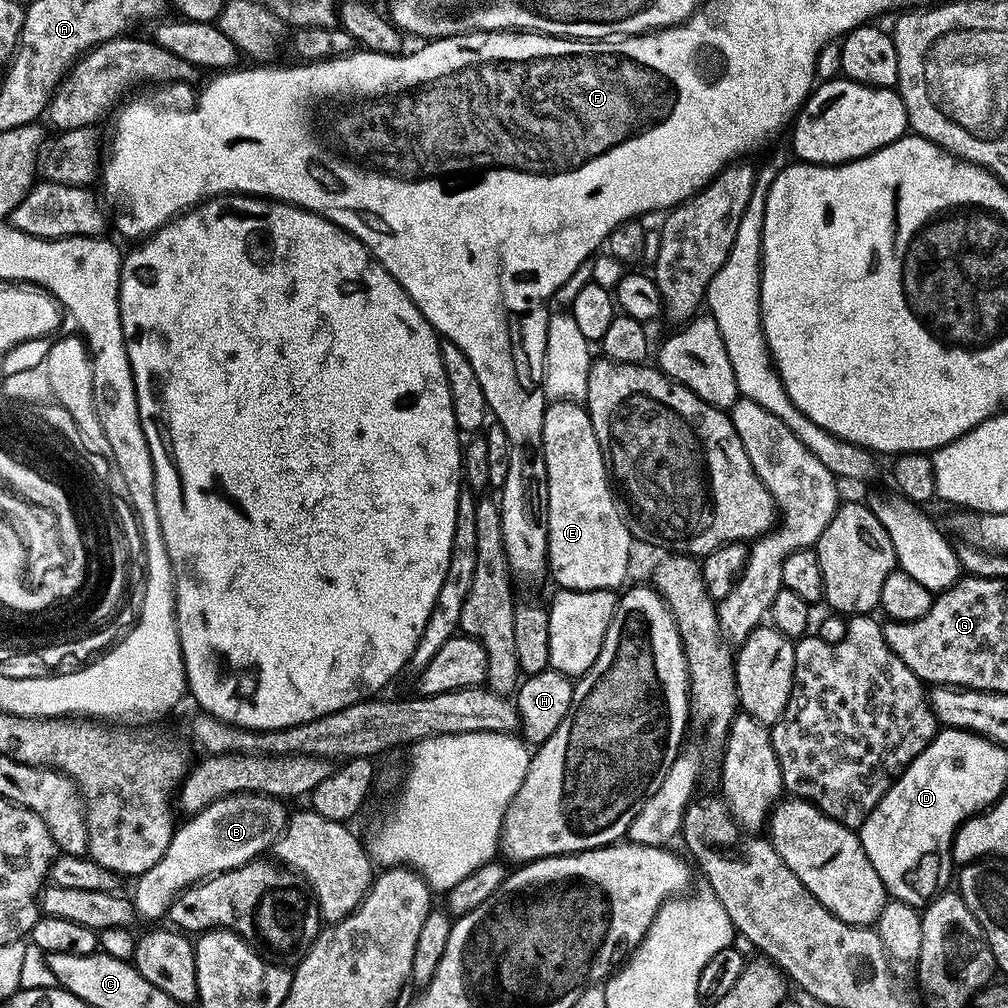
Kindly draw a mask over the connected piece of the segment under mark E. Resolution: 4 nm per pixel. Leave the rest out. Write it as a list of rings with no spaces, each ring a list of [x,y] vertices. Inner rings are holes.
[[[552,402],[544,422],[544,453],[548,471],[548,567],[551,579],[560,583],[565,592],[593,592],[620,590],[629,583],[628,567],[632,564],[634,541],[624,521],[624,512],[618,503],[608,467],[594,434],[594,422],[587,407],[576,402]]]

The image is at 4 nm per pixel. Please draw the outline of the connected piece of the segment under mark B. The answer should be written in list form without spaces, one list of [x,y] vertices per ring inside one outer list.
[[[247,792],[219,800],[199,816],[189,819],[188,825],[177,827],[176,836],[166,850],[166,858],[146,875],[135,881],[134,908],[148,920],[164,920],[169,908],[179,896],[224,872],[236,871],[259,861],[264,851],[271,849],[286,832],[290,819],[289,805],[273,796]]]

